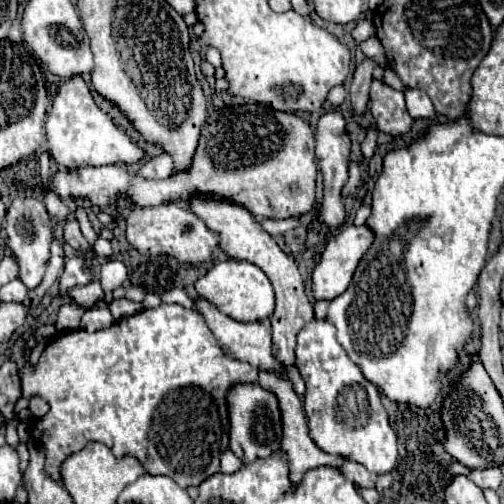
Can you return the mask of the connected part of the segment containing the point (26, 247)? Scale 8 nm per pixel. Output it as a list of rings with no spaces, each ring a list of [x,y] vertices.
[[[28,195],[16,197],[8,207],[4,229],[8,233],[8,245],[20,265],[20,281],[28,289],[38,287],[42,283],[44,269],[50,259],[50,243],[52,243],[52,223],[44,201],[40,197],[28,197]]]

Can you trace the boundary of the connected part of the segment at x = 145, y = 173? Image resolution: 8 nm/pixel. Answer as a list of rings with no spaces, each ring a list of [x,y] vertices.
[[[162,153],[160,157],[144,161],[138,173],[146,179],[166,179],[174,173],[174,161],[168,153]]]

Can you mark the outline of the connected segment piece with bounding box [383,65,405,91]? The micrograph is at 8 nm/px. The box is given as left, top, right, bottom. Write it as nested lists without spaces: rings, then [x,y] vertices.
[[[388,65],[383,66],[384,69],[384,81],[393,89],[404,91],[405,86],[402,83],[401,79],[396,75],[396,73],[390,69]]]

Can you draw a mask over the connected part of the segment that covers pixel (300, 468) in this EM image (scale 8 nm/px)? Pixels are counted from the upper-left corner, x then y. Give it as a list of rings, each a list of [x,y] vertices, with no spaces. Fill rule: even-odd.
[[[262,371],[258,385],[262,389],[274,393],[276,399],[278,399],[278,403],[280,403],[280,413],[282,413],[282,445],[280,445],[280,449],[286,453],[286,459],[288,459],[292,487],[298,487],[300,485],[300,479],[304,477],[304,473],[308,469],[316,469],[316,467],[338,467],[338,465],[344,463],[342,457],[334,457],[334,455],[324,453],[310,439],[310,435],[308,435],[308,421],[306,421],[306,415],[304,415],[304,407],[302,407],[298,395],[294,393],[294,387],[292,387],[292,381],[290,381],[288,373],[266,373],[266,371]]]

